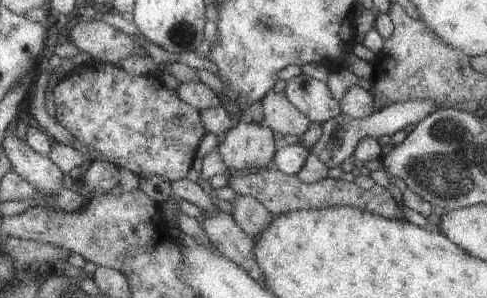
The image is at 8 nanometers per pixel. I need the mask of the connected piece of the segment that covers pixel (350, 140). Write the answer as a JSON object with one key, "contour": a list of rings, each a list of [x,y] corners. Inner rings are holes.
{"contour":[[[407,100],[406,102],[390,104],[384,106],[382,110],[372,112],[366,118],[352,118],[342,113],[323,123],[323,135],[320,137],[318,144],[313,148],[314,154],[320,154],[322,160],[334,168],[340,166],[344,160],[349,160],[356,152],[356,143],[364,137],[373,139],[380,136],[392,136],[397,130],[408,130],[417,122],[420,122],[424,116],[436,110],[436,104],[432,100]]]}

